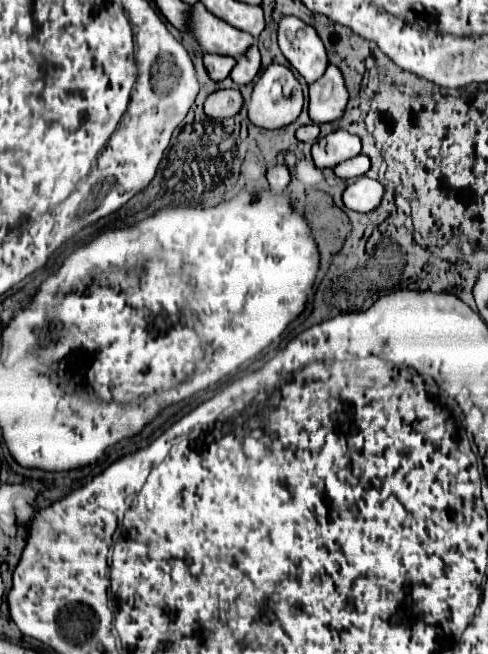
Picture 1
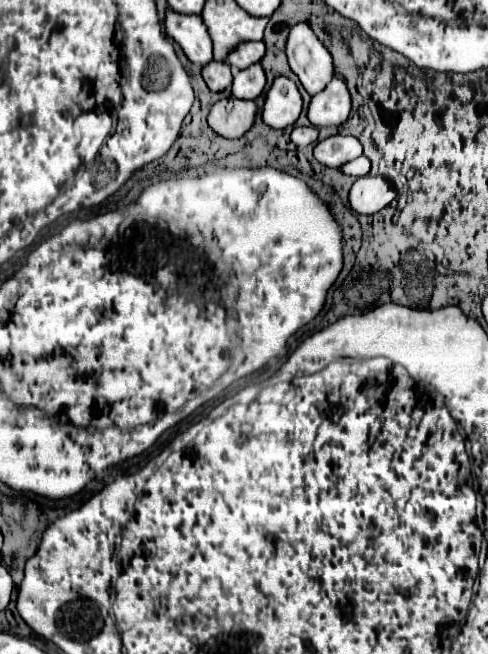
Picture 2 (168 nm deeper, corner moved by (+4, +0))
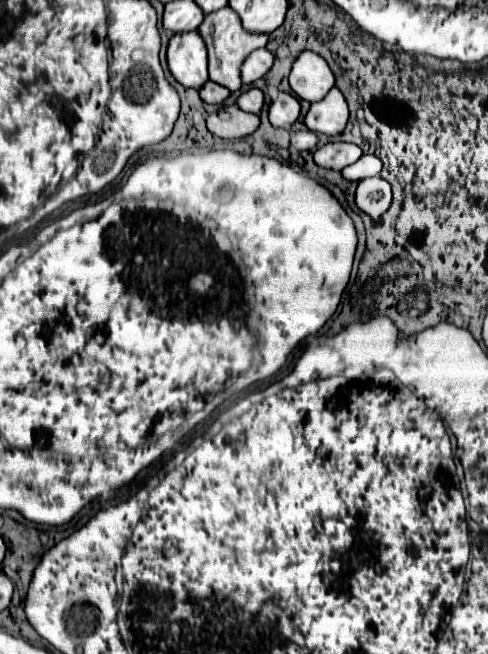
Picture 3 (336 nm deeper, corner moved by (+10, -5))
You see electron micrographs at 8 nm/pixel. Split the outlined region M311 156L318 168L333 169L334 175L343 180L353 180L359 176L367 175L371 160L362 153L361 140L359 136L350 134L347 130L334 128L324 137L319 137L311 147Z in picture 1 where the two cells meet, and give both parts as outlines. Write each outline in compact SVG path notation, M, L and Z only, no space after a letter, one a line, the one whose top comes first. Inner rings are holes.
M337 128L324 137L320 136L311 149L313 162L316 167L321 169L333 169L337 164L362 153L360 137L350 134L347 130Z
M364 153L358 154L355 158L345 160L343 163L334 166L334 175L343 180L353 180L359 176L367 175L371 160Z

